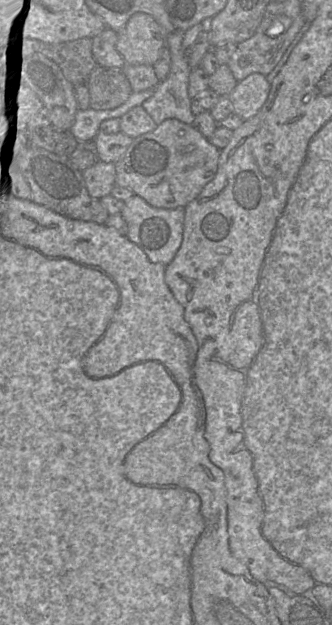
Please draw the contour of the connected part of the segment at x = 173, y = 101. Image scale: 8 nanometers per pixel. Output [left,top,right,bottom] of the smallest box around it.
[142,29,195,124]

